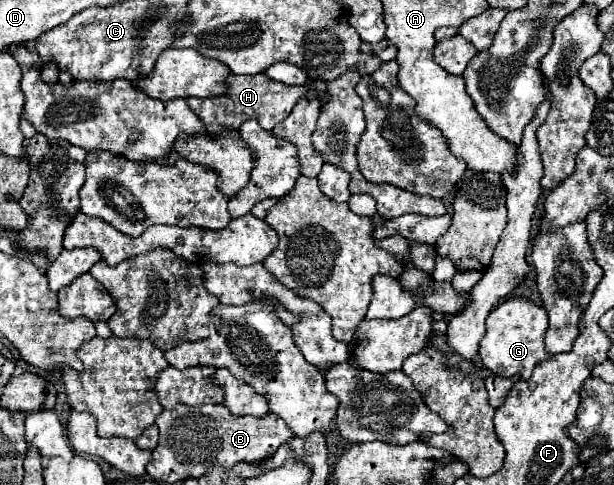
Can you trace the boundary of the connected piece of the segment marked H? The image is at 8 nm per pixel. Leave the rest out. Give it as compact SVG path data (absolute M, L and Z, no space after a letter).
M229 74L225 84L227 84L225 94L201 98L201 100L187 98L187 106L199 116L199 120L205 124L207 132L221 134L221 130L225 130L225 128L235 130L241 126L241 122L245 122L249 118L257 118L261 122L261 126L265 126L267 130L273 130L273 126L283 122L283 118L293 110L297 100L301 96L309 94L307 86L287 86L287 84L273 82L273 80L265 78L265 74L255 74L255 76Z

